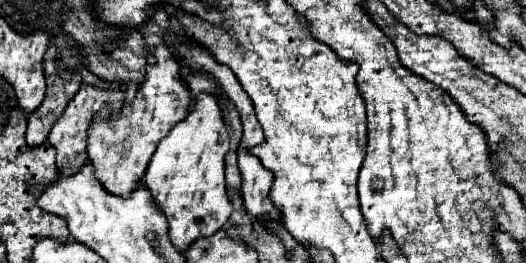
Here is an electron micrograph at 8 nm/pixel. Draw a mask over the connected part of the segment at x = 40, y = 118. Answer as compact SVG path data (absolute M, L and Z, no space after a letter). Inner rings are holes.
M50 41L50 47L44 57L44 75L46 75L46 99L42 105L28 115L28 129L26 129L26 143L36 147L48 139L52 125L62 117L66 111L68 101L76 95L82 85L82 77L78 71L72 71L70 77L60 77L56 67L56 43ZM50 61L50 63L48 63Z

